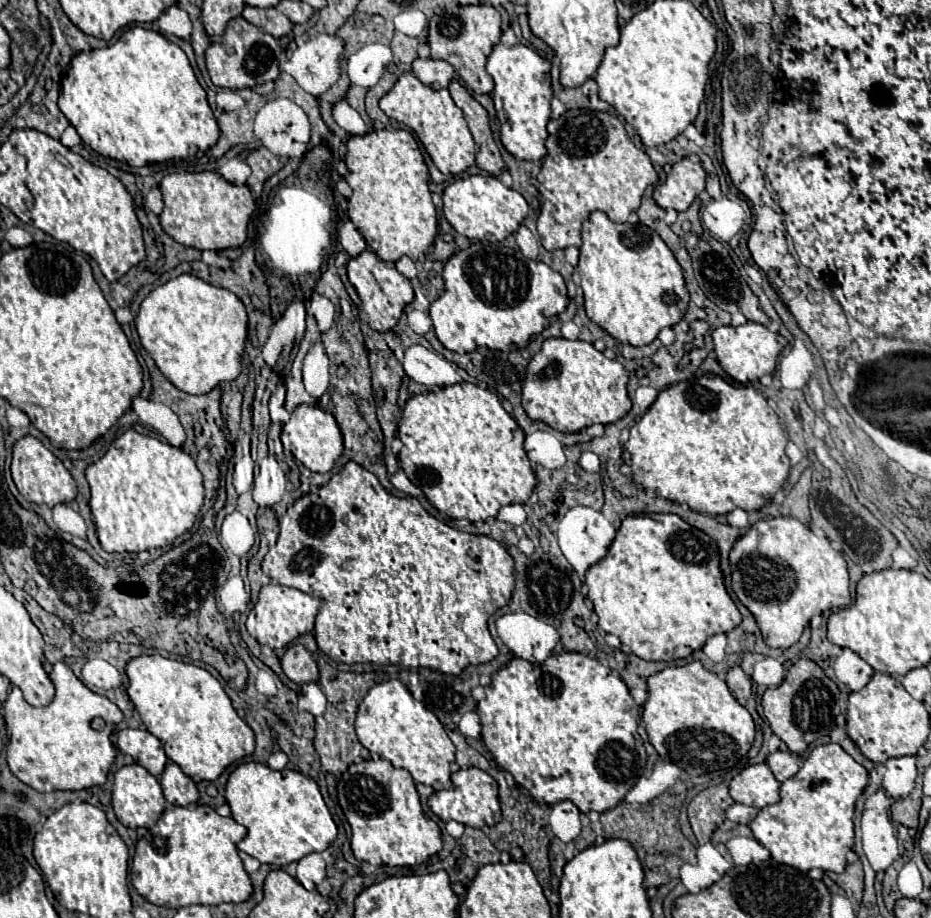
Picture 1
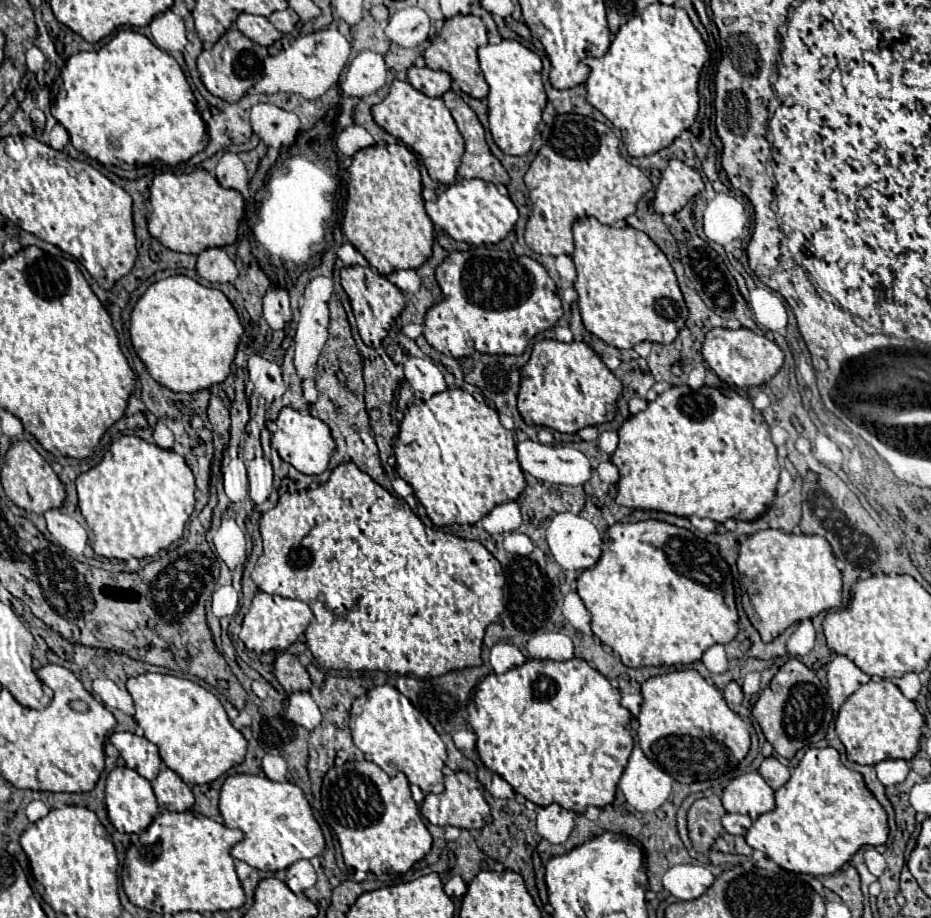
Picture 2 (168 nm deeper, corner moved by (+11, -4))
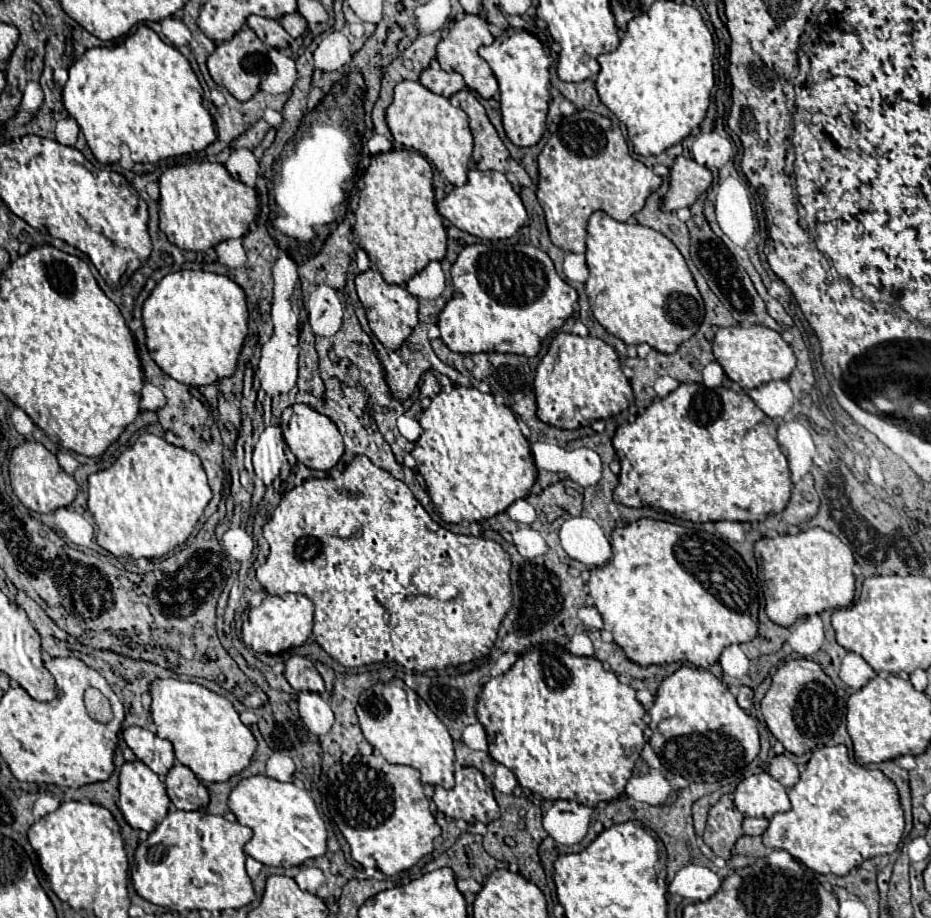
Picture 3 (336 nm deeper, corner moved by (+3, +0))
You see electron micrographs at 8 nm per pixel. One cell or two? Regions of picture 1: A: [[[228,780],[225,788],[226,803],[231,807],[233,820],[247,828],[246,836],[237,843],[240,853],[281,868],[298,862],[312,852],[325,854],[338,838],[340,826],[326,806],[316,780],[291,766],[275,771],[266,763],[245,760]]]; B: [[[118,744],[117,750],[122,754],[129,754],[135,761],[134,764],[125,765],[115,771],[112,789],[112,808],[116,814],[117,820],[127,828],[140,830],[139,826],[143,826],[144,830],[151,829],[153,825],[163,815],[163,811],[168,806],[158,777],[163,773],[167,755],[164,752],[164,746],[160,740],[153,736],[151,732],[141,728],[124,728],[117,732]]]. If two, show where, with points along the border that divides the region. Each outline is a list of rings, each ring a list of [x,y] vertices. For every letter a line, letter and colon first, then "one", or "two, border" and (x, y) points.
A: one
B: two, border (135, 763), (142, 765), (157, 777)

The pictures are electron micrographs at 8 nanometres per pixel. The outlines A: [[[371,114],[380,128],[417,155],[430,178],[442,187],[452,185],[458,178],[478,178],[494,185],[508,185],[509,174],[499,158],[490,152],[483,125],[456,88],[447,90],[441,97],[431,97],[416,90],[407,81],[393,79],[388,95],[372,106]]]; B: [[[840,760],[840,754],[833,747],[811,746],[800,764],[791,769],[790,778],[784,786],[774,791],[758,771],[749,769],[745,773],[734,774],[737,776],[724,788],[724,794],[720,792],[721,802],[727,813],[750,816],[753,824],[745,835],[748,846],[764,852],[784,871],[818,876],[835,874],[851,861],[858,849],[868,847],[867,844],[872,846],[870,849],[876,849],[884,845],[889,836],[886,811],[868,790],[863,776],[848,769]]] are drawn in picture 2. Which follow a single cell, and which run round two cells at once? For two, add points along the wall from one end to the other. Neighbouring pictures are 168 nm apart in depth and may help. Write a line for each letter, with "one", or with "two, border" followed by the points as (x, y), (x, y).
A: two, border (441, 96), (464, 142), (464, 151), (456, 170), (458, 177)
B: two, border (775, 791), (773, 793), (773, 808), (761, 813), (753, 821)

